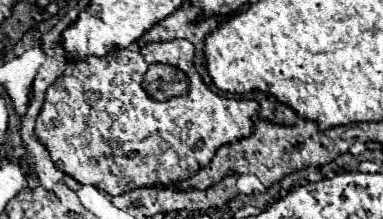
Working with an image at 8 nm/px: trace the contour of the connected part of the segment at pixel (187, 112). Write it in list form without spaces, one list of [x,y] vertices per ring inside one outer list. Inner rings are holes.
[[[169,40],[137,48],[131,46],[125,50],[113,50],[113,54],[105,54],[105,58],[77,60],[71,72],[59,76],[49,86],[43,110],[35,126],[35,134],[41,144],[47,146],[55,166],[81,184],[91,184],[111,196],[119,196],[143,186],[167,186],[183,182],[195,176],[205,164],[209,164],[219,146],[247,138],[253,132],[253,118],[259,114],[259,104],[255,100],[227,98],[213,92],[195,70],[193,54],[195,46],[189,40]],[[155,62],[173,64],[187,72],[191,80],[189,94],[171,98],[167,102],[151,100],[141,88],[141,80],[147,68]]]

